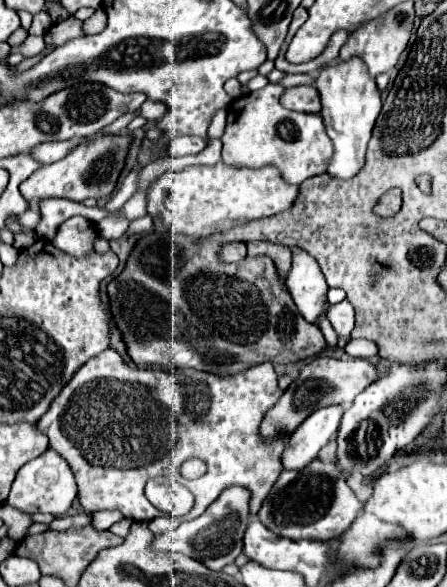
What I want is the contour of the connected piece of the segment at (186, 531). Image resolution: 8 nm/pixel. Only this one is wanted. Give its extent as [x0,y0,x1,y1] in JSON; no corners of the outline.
[153,485,251,571]

